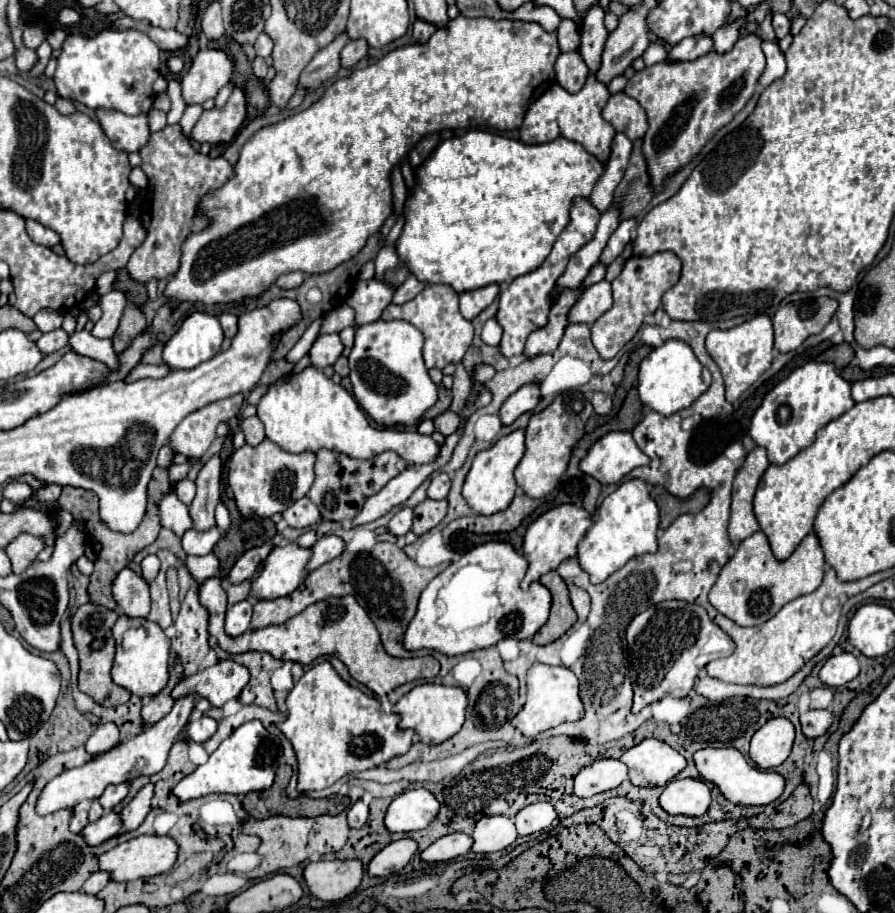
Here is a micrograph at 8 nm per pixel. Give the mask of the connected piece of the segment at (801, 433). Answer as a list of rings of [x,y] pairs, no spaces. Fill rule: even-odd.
[[[809,361],[795,369],[775,389],[771,389],[761,407],[755,411],[749,427],[749,435],[759,447],[767,449],[767,457],[775,465],[783,465],[795,457],[801,449],[815,441],[815,435],[829,421],[841,417],[855,405],[851,399],[851,385],[835,371],[833,363]]]

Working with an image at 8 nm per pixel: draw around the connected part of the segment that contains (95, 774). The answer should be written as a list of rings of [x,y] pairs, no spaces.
[[[189,693],[189,695],[181,697],[181,699],[177,699],[169,715],[165,715],[161,721],[157,721],[155,725],[147,727],[145,731],[141,731],[139,735],[135,735],[127,743],[121,743],[121,745],[113,747],[111,751],[107,751],[105,755],[95,757],[95,759],[91,759],[89,763],[85,763],[81,767],[67,769],[61,775],[57,775],[55,779],[51,779],[45,785],[45,789],[41,791],[39,799],[37,799],[37,805],[35,805],[37,815],[49,815],[49,813],[55,813],[55,811],[61,811],[61,809],[71,809],[71,807],[75,807],[81,801],[99,799],[107,785],[117,785],[117,783],[133,781],[135,777],[141,777],[141,775],[159,773],[165,767],[165,761],[167,761],[171,745],[175,743],[177,735],[187,725],[189,715],[195,709],[197,699],[199,699],[197,693]]]

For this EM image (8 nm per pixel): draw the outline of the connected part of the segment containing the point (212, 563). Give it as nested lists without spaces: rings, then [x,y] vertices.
[[[213,553],[203,555],[203,557],[193,557],[193,555],[189,555],[189,557],[185,559],[185,567],[187,567],[187,571],[191,573],[191,577],[193,577],[197,583],[205,581],[207,577],[217,577],[217,575],[219,575],[219,561],[217,561],[217,557],[215,557]]]

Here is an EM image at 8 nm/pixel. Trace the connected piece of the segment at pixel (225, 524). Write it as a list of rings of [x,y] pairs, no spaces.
[[[223,503],[217,505],[217,511],[215,511],[215,523],[217,523],[217,527],[219,527],[223,533],[229,531],[229,511],[227,511],[227,507],[225,507]]]

